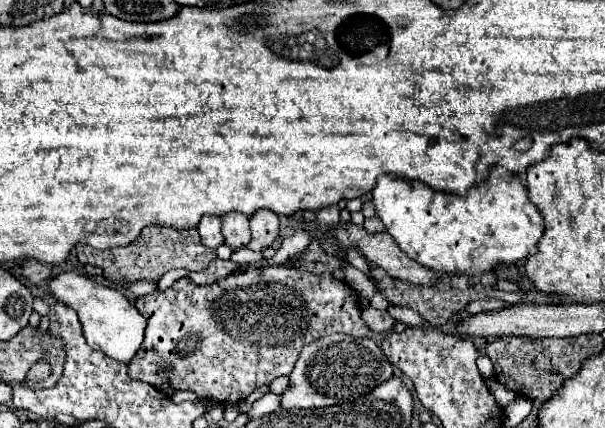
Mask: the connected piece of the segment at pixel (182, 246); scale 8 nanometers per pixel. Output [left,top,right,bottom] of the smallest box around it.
[76,226,216,282]

